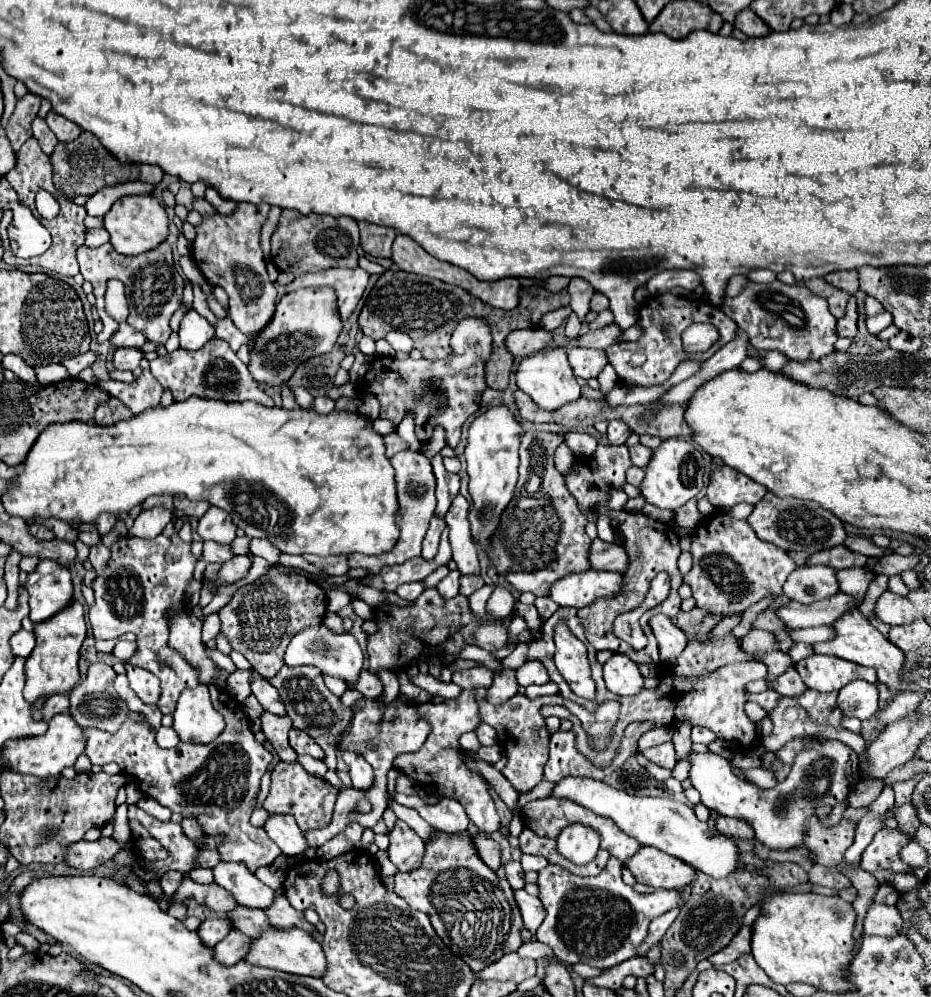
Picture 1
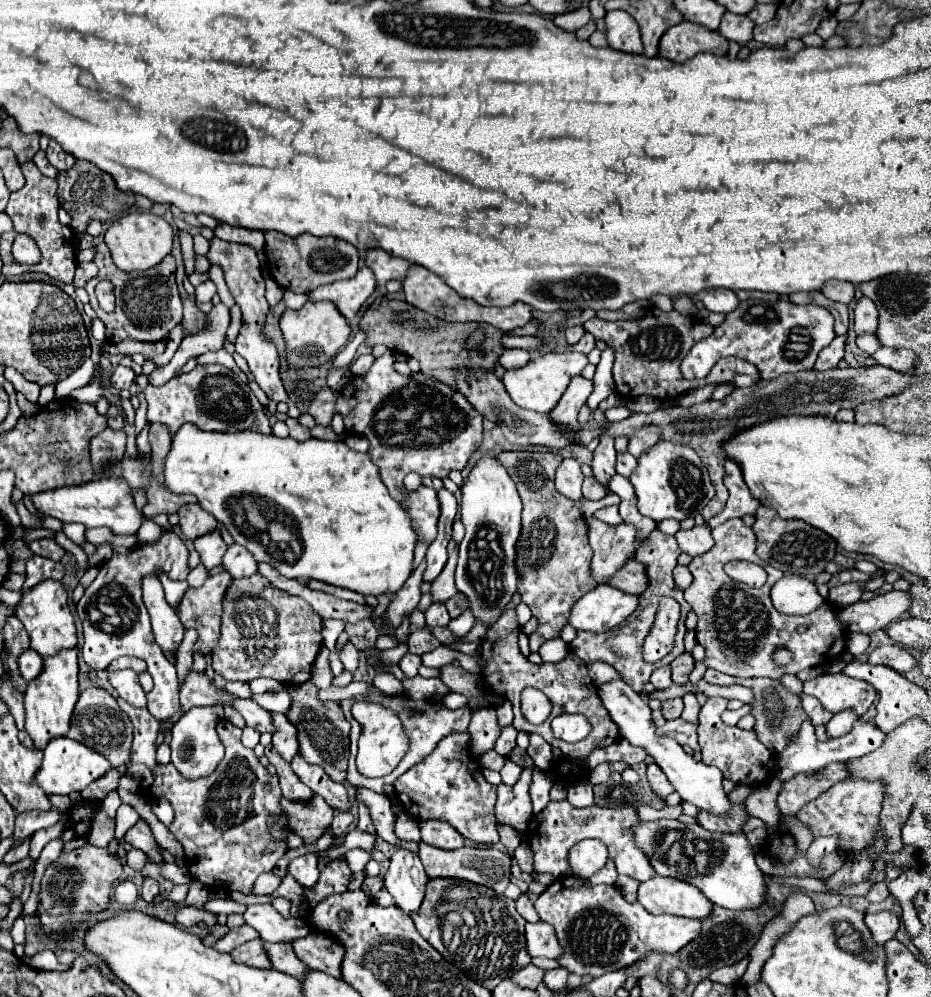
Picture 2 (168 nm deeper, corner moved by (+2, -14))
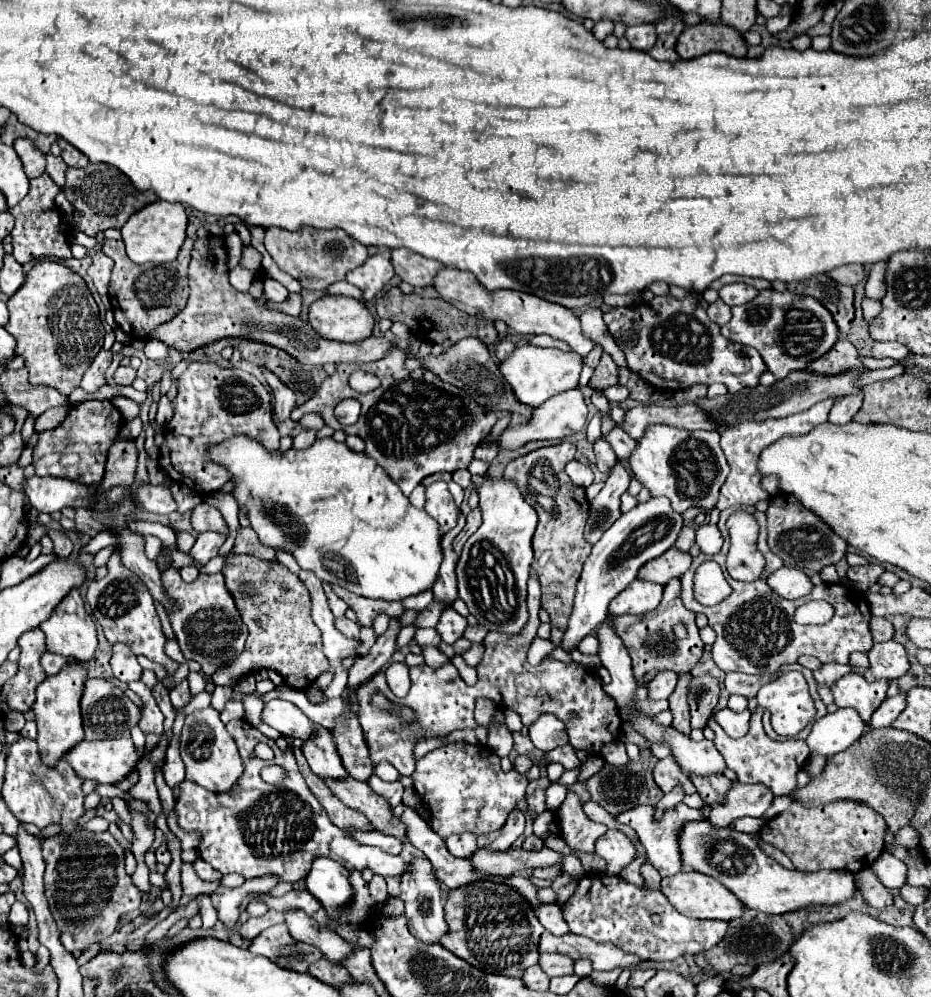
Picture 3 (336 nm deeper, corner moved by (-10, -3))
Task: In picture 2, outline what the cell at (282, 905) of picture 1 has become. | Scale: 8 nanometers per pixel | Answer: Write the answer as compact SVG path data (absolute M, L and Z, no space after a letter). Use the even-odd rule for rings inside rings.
M323 932L309 934L293 944L293 950L299 960L303 960L311 970L325 972L333 978L341 978L341 960L345 956L345 948L337 944L331 936Z

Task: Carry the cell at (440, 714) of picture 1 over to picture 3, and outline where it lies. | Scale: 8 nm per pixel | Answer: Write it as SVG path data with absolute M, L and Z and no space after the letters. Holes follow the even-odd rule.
M445 743L439 749L429 751L425 757L417 759L417 767L411 775L413 787L425 807L429 809L431 827L435 833L439 833L443 839L451 833L463 833L471 831L475 835L501 831L501 825L505 825L505 817L513 811L517 801L525 797L527 789L527 777L511 769L509 773L501 771L499 757L495 753L489 753L485 745L471 745L471 743Z

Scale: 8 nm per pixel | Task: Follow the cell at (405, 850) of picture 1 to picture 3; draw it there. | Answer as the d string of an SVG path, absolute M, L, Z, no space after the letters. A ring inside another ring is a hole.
M413 857L413 861L409 863L409 869L401 875L401 899L405 903L409 931L421 941L439 941L441 935L447 931L447 923L443 913L441 887L427 857Z

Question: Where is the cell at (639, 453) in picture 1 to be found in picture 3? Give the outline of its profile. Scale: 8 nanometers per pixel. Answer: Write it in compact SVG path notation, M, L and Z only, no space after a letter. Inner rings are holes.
M615 427L605 439L611 443L615 455L617 455L621 461L629 461L631 453L637 449L637 441L635 441L633 437L629 437L629 435L627 435L623 429L619 429L619 427Z

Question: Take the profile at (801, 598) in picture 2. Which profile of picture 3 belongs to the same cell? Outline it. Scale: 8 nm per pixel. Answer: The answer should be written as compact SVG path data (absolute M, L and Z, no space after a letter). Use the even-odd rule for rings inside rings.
M781 567L775 573L771 573L767 581L773 587L773 591L777 591L785 599L801 599L813 589L811 579L795 567Z

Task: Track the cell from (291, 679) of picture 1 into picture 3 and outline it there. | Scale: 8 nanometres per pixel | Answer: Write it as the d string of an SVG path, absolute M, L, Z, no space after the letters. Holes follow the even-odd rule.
M343 713L335 719L331 729L337 753L345 765L345 771L359 781L367 781L373 775L373 765L369 761L369 751L365 745L365 737L361 733L361 725L355 713Z

